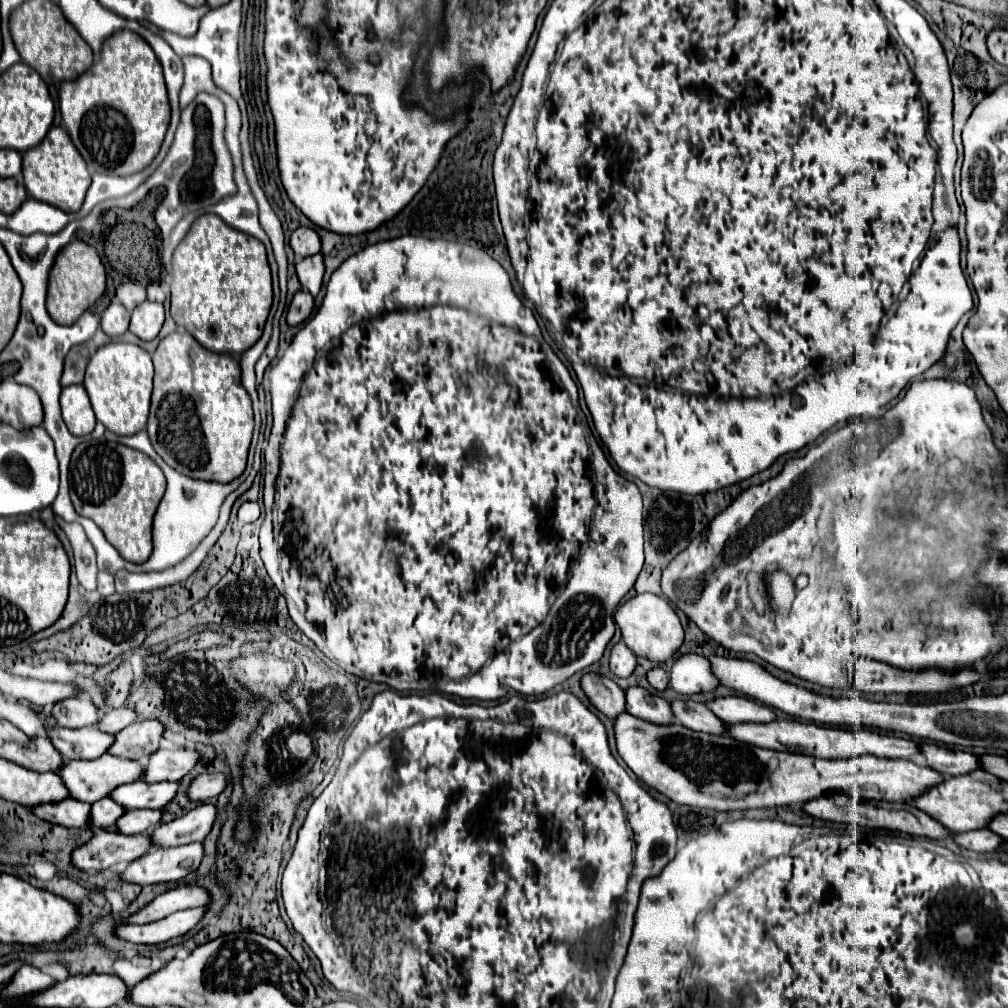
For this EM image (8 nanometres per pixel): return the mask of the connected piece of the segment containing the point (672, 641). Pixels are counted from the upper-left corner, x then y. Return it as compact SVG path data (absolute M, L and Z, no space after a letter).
M637 594L629 598L623 606L615 612L615 622L619 624L623 632L623 642L627 648L651 662L665 662L669 660L679 646L683 644L683 628L675 614L675 610L669 606L669 602L657 594Z

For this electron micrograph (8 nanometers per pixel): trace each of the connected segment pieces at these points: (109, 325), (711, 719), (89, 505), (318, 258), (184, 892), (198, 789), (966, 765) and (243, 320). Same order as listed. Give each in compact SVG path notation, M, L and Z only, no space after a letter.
M111 302L101 314L101 328L111 338L121 336L129 328L129 312L119 302Z
M689 698L687 700L673 700L671 708L673 708L675 722L679 722L691 730L711 732L711 734L725 732L725 724L717 716L713 716L713 712L709 712L707 706L701 702L693 702Z
M107 440L81 442L69 462L69 490L77 514L91 518L127 562L145 562L153 550L151 522L165 492L161 468L143 452Z
M315 254L315 256L307 256L303 260L299 260L295 264L297 270L297 278L301 282L301 288L307 290L311 296L317 296L317 292L321 290L321 280L323 280L323 256Z
M179 886L179 888L173 888L173 890L167 890L167 892L159 894L145 908L141 908L139 912L131 914L129 918L125 918L123 924L147 924L147 922L155 922L155 920L167 918L169 914L179 912L179 910L205 906L207 902L209 902L209 898L207 898L207 892L203 888L197 888L197 886Z
M199 774L191 780L187 788L187 798L193 802L207 802L213 796L219 796L225 788L223 774Z
M921 742L919 748L921 748L921 754L923 754L927 766L941 772L941 776L945 776L945 778L967 774L967 772L979 768L977 756L971 752L953 750L947 746L933 744L933 742Z
M215 214L199 216L191 224L187 236L173 252L171 318L175 320L175 324L185 328L207 350L241 354L259 340L271 302L273 302L273 288L271 288L271 270L267 264L265 246L257 238L227 226Z

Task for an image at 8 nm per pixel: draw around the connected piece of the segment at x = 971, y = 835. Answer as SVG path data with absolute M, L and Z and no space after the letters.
M977 830L977 832L955 832L953 836L953 842L963 846L963 848L969 848L969 850L975 850L975 852L981 852L981 854L987 854L987 852L993 852L997 848L997 844L1001 844L1001 838L993 832L987 832L987 830Z

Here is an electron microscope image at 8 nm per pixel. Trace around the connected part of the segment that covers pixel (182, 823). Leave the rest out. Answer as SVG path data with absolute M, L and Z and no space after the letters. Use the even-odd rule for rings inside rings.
M201 804L167 824L157 824L149 832L149 840L151 840L151 846L157 846L157 848L203 842L213 822L215 822L215 806Z

